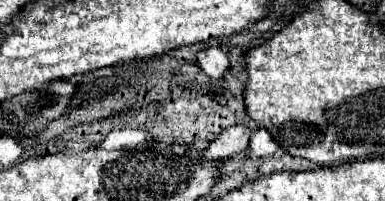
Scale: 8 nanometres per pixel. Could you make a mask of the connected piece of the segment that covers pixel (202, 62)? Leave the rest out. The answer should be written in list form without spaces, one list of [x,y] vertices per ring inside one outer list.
[[[209,47],[205,51],[199,51],[197,65],[211,77],[211,79],[223,79],[223,75],[229,69],[229,59],[221,51],[221,47]]]

